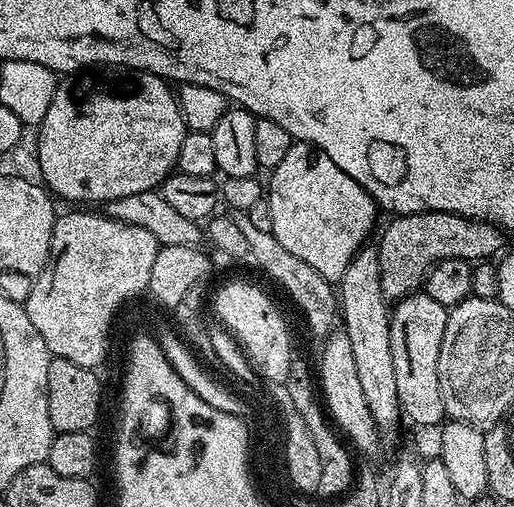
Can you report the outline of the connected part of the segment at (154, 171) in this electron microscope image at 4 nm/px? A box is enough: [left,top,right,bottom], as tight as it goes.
[37,68,187,204]

